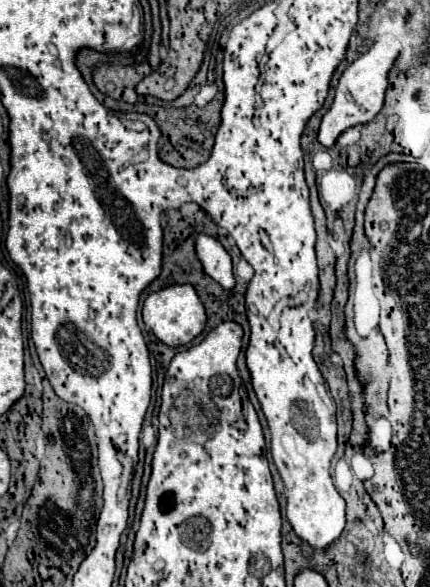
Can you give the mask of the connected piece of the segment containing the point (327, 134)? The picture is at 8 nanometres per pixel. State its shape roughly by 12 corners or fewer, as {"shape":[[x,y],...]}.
{"shape":[[373,45],[341,75],[317,139],[369,123],[383,107],[395,51]]}

